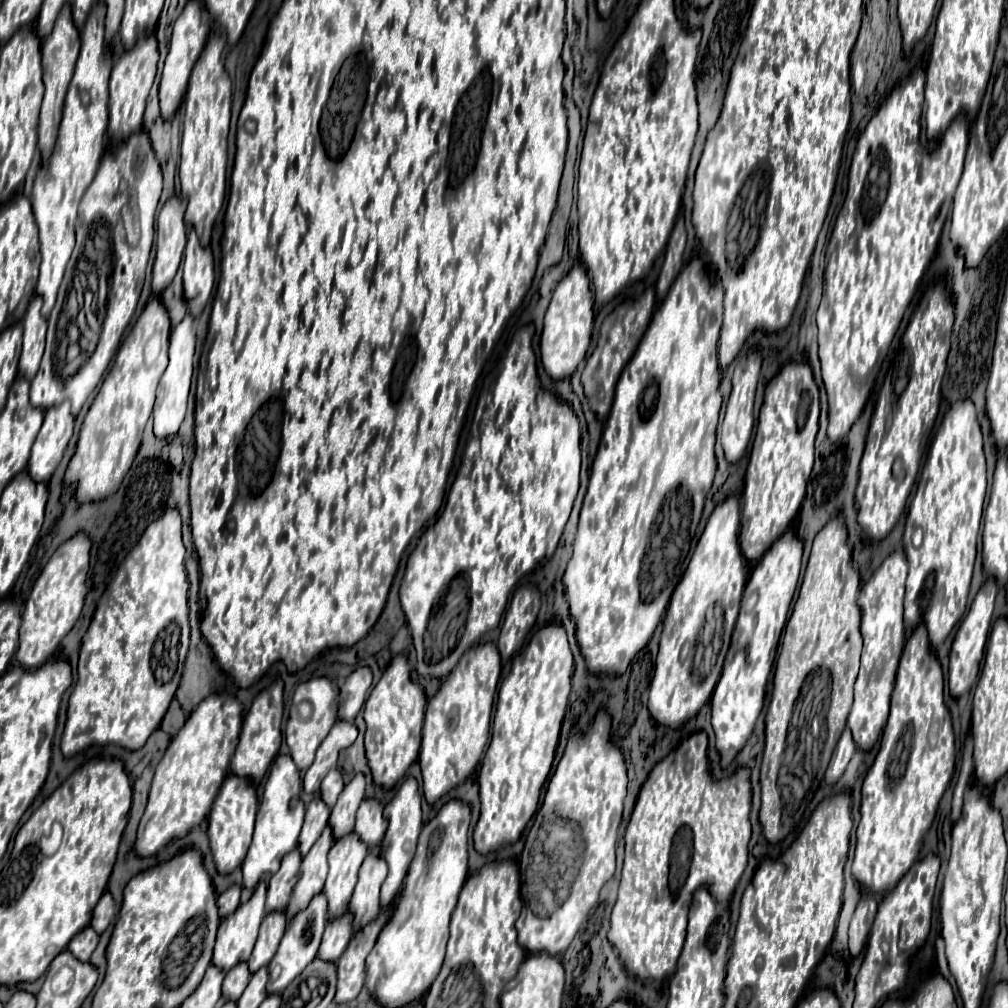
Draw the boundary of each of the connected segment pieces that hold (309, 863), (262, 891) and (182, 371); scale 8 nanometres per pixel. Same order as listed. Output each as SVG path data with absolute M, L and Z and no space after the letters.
M330 825L324 829L324 833L318 837L318 841L312 845L312 849L308 851L308 855L302 859L300 865L300 881L294 887L292 899L288 903L288 919L298 913L300 909L304 909L308 905L308 901L322 891L326 875L328 875L328 849L332 847L334 837L332 837L332 829Z
M260 881L256 885L252 897L232 913L232 917L222 919L212 963L220 969L228 971L240 961L248 961L252 947L258 937L258 927L264 917L264 901L266 901L266 883Z
M186 313L184 321L176 325L170 333L170 363L158 383L156 391L156 403L154 403L154 435L160 439L166 439L170 435L176 435L184 413L186 413L186 401L192 381L192 369L194 369L194 343L196 343L196 331L194 331L194 317Z

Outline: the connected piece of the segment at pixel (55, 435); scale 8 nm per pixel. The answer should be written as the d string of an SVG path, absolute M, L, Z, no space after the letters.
M68 401L54 405L52 409L46 409L44 423L32 445L32 455L28 461L28 473L34 481L50 481L72 437L72 427L74 417L70 413Z

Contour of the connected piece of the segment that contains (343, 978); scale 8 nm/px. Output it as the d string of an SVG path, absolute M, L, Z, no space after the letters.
M396 899L390 907L382 907L376 921L370 921L364 929L364 943L358 943L356 937L352 937L352 943L348 949L342 953L338 961L338 991L336 991L336 1003L348 1003L358 997L360 989L364 987L364 977L366 977L366 965L364 959L372 951L376 937L380 929L388 923L388 917L392 917L392 909L396 905Z

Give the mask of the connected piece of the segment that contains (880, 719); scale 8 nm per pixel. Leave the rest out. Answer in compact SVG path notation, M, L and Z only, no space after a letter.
M904 551L890 553L882 565L872 573L872 577L862 585L858 605L862 609L862 659L858 679L854 683L854 703L848 715L848 729L852 731L854 743L868 751L878 735L882 733L888 709L890 709L890 693L894 689L894 675L898 669L900 653L906 641L904 635L904 619L902 619L902 599L904 599L904 581L908 575L908 561Z

